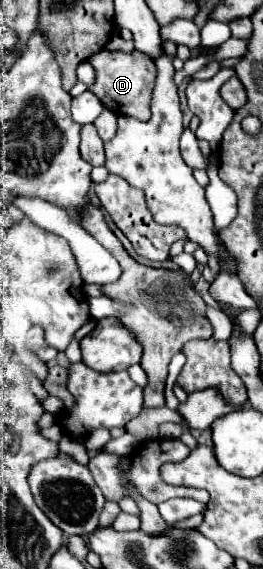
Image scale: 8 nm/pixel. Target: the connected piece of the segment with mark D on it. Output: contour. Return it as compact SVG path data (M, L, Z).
M102 49L94 53L88 61L96 69L96 83L92 85L92 93L104 103L106 109L114 111L116 115L130 115L140 121L150 119L150 99L152 99L152 89L154 89L154 79L156 79L156 65L142 55L140 51L132 53L120 53L120 51L108 51Z

